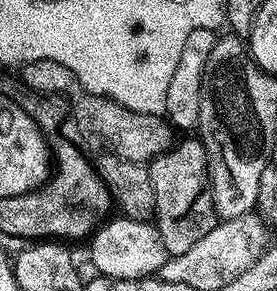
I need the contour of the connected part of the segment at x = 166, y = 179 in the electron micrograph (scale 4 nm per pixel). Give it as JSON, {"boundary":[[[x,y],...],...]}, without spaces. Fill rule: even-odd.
{"boundary":[[[202,140],[183,141],[172,144],[167,152],[150,162],[155,195],[155,216],[153,224],[159,230],[161,241],[165,243],[168,257],[182,255],[189,251],[193,243],[198,243],[221,218],[215,209],[214,195],[211,193],[211,176],[207,172],[207,149]]]}

